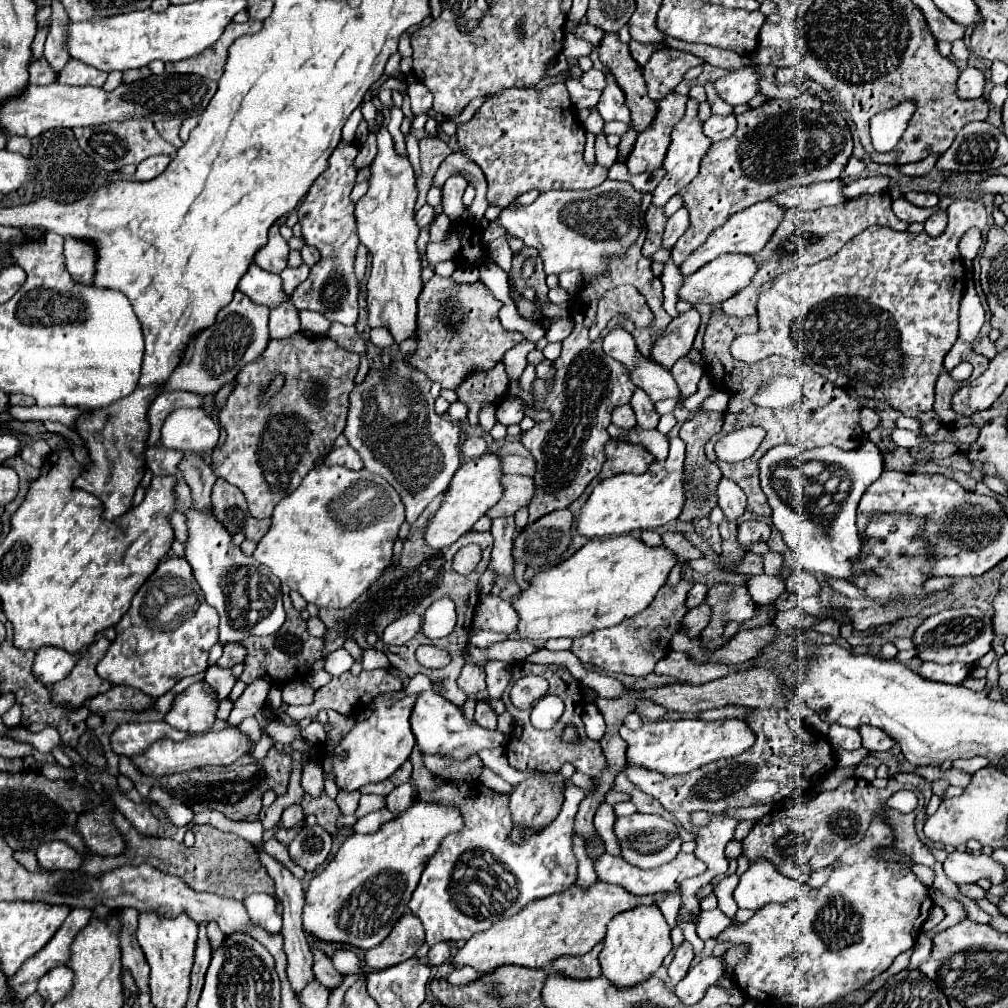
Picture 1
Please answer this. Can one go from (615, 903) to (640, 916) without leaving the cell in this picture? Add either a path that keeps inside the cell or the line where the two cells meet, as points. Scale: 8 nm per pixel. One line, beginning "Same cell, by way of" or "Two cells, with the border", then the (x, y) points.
Two cells, with the border (603, 942), (608, 924), (615, 918), (615, 915), (620, 915), (622, 912), (630, 911), (641, 905), (658, 906)

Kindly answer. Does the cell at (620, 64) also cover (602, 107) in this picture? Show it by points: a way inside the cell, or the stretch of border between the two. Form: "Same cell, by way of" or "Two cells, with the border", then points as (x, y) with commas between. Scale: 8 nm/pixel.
Two cells, with the border (608, 70), (614, 73), (619, 87), (625, 92), (626, 104), (631, 112), (630, 124)

